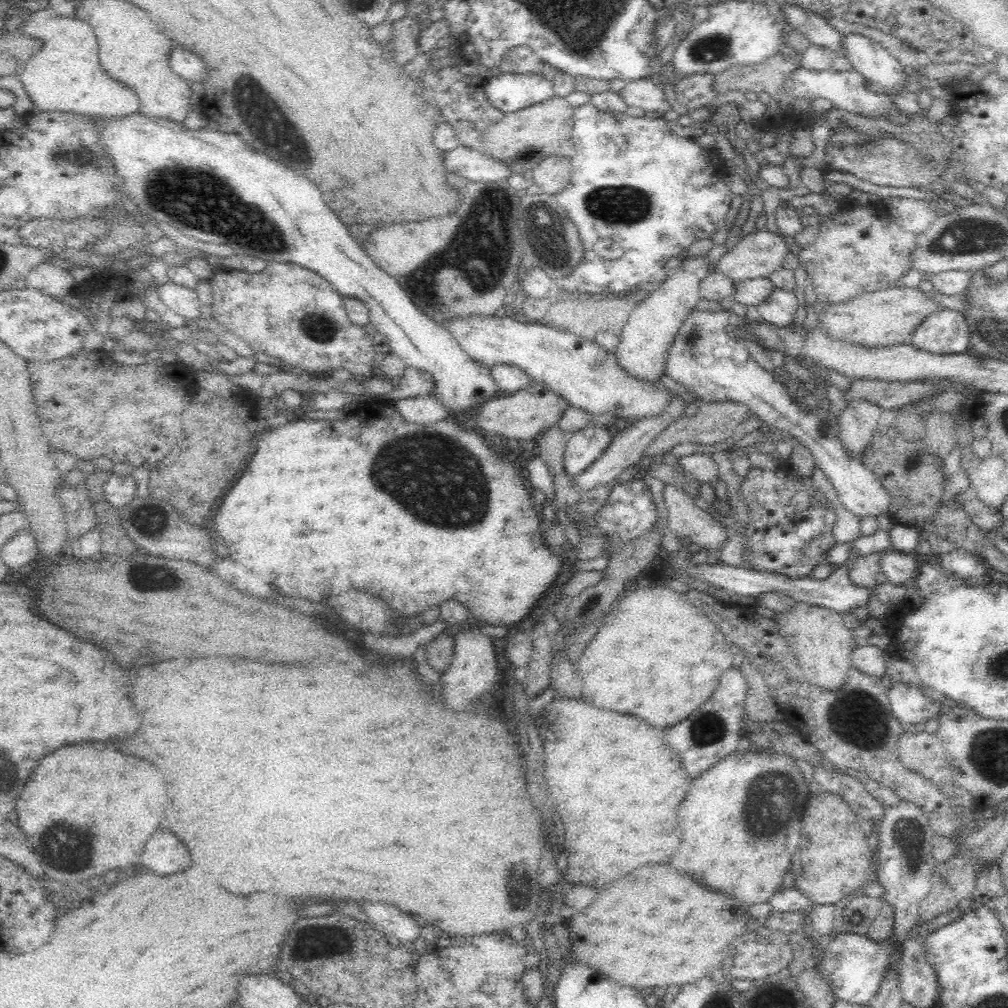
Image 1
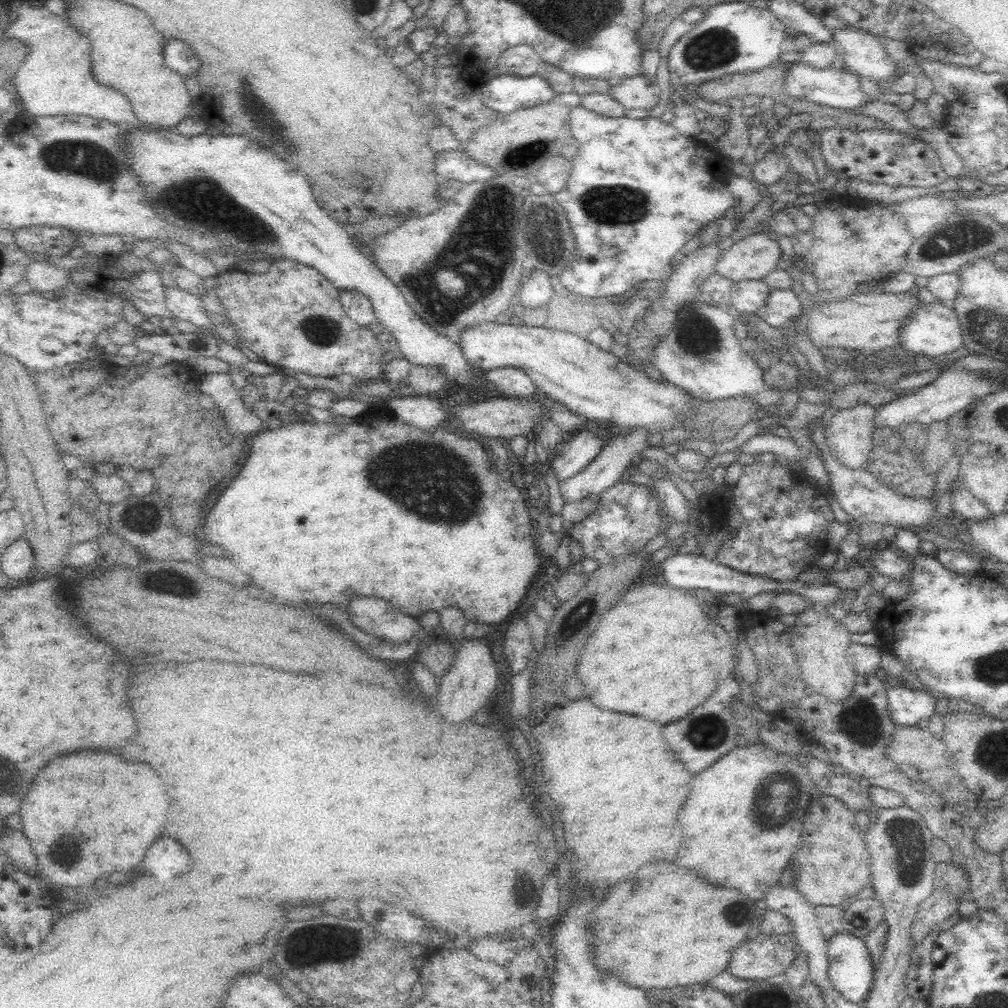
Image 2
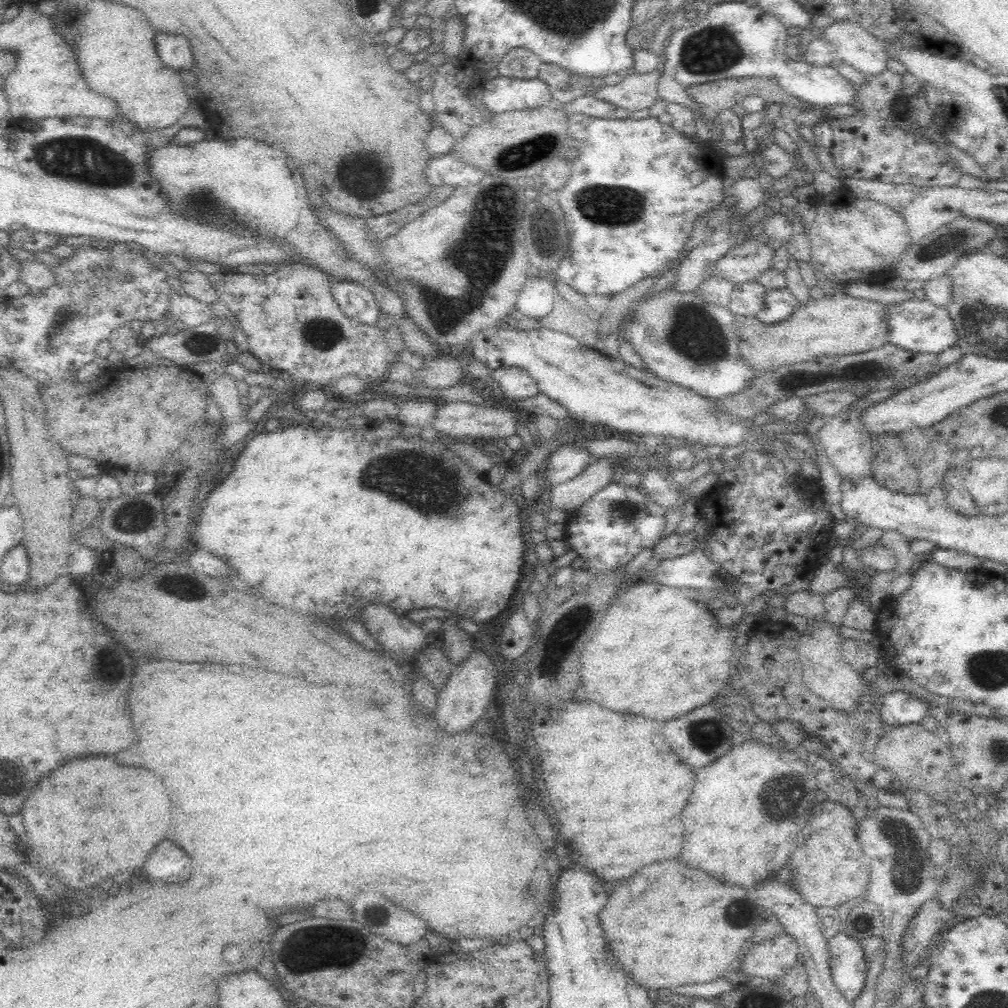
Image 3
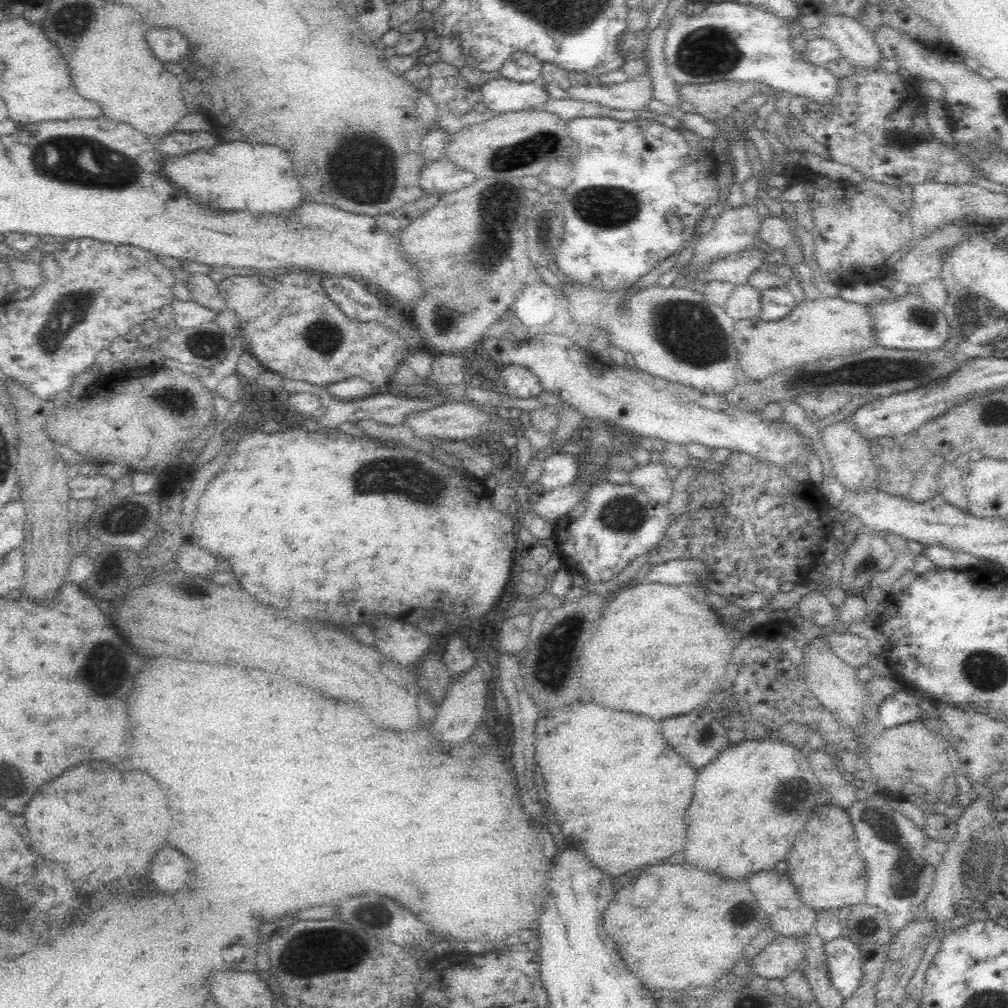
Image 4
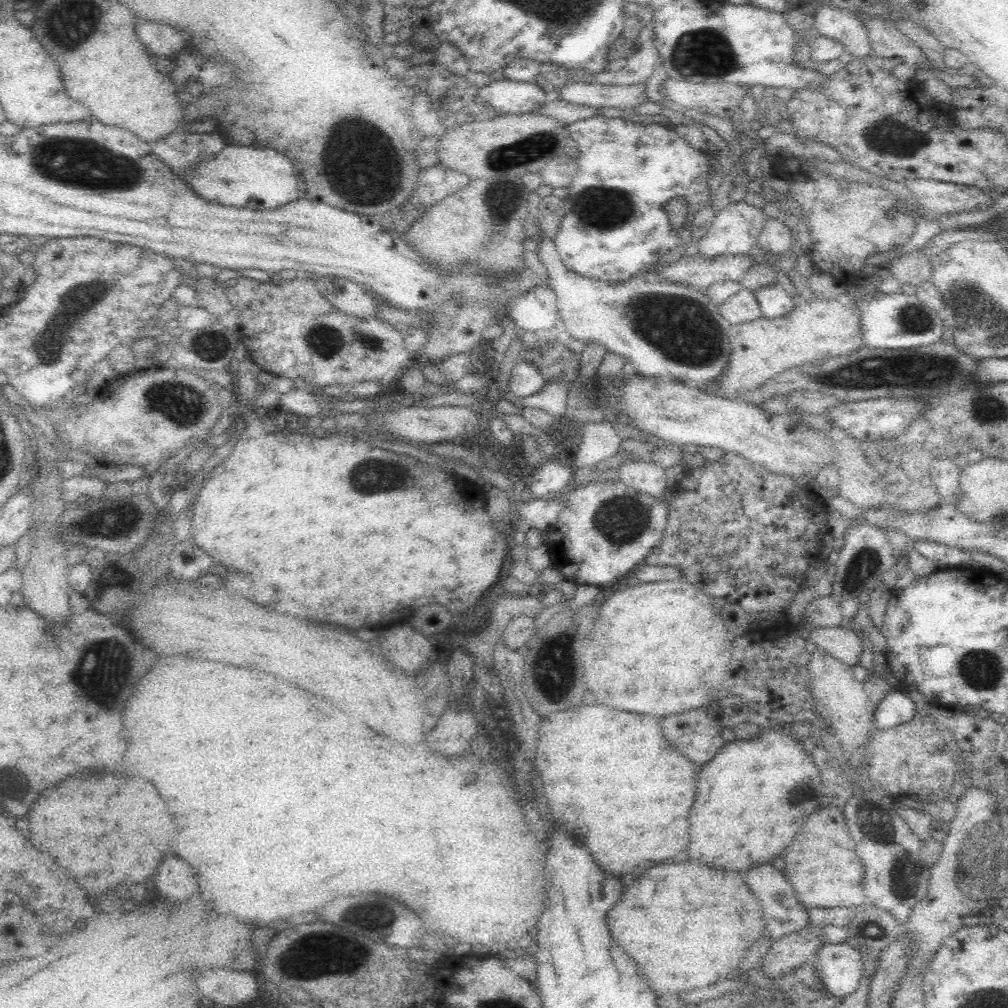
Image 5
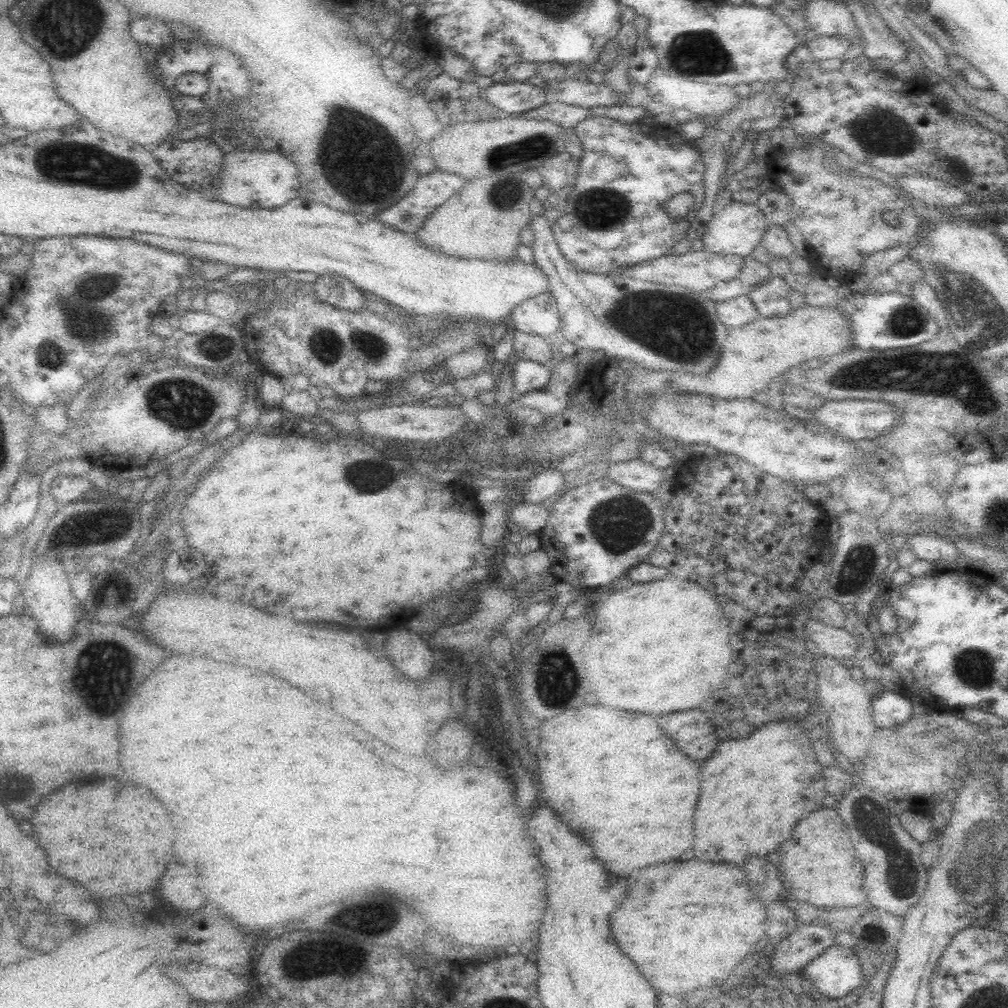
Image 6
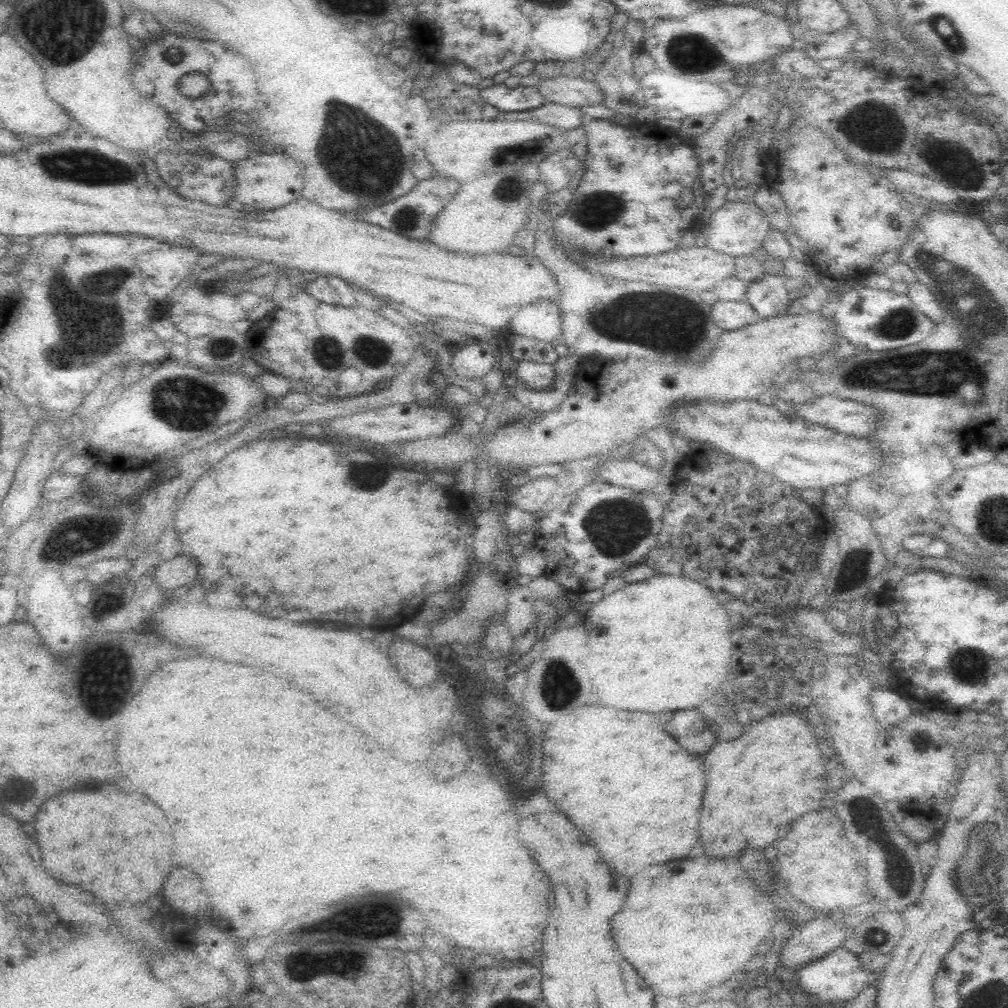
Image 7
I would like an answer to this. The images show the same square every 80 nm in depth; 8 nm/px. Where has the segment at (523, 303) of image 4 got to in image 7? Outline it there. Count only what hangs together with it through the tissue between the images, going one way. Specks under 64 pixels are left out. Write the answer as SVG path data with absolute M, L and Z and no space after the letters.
M536 302L523 307L508 324L508 332L544 342L554 342L561 334L561 310L554 302Z

